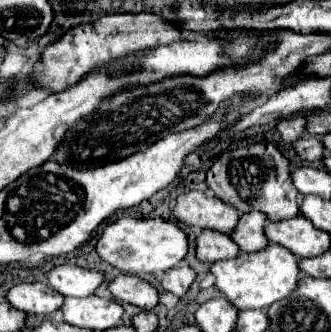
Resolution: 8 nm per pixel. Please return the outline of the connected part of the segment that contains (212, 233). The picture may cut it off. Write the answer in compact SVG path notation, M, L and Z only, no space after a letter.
M202 230L196 236L196 258L202 262L216 262L224 258L238 256L240 250L236 250L236 244L230 240L230 236L220 234L216 230Z

